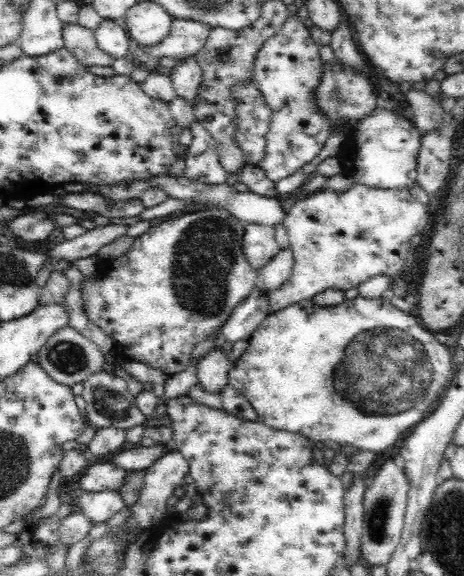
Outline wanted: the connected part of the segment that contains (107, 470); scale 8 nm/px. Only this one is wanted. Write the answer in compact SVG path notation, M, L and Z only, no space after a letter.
M94 460L76 478L79 492L104 491L113 489L119 491L126 479L126 470L120 470L106 460Z

